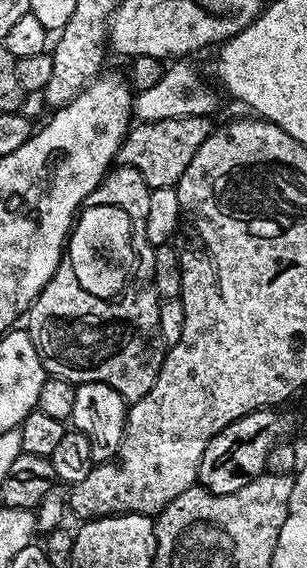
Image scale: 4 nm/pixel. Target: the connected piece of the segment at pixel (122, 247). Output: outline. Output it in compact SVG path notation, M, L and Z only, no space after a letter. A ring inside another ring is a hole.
M85 205L71 227L67 243L72 245L72 267L80 282L96 294L112 294L120 286L130 262L130 219L120 207L114 205Z

